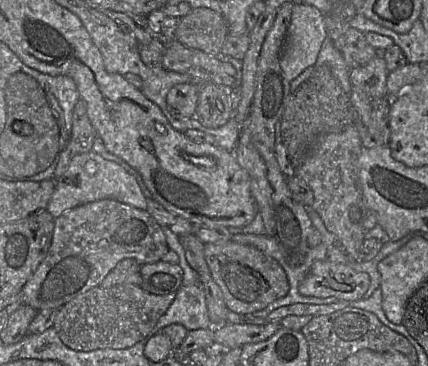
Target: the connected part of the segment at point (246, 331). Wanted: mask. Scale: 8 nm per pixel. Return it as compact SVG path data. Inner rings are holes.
M280 322L264 325L225 324L223 327L212 327L214 342L225 349L241 348L246 344L265 341L281 328Z

